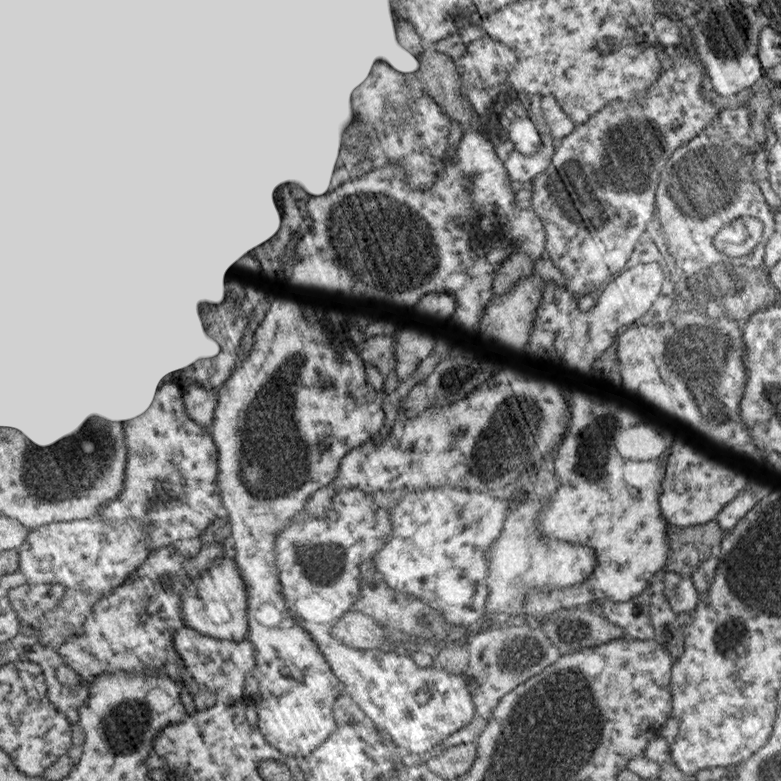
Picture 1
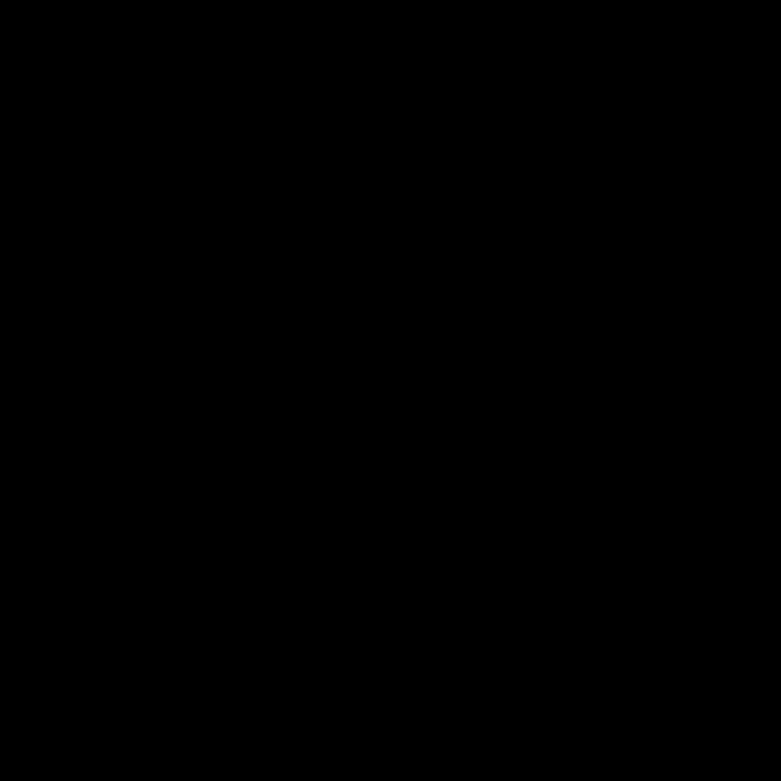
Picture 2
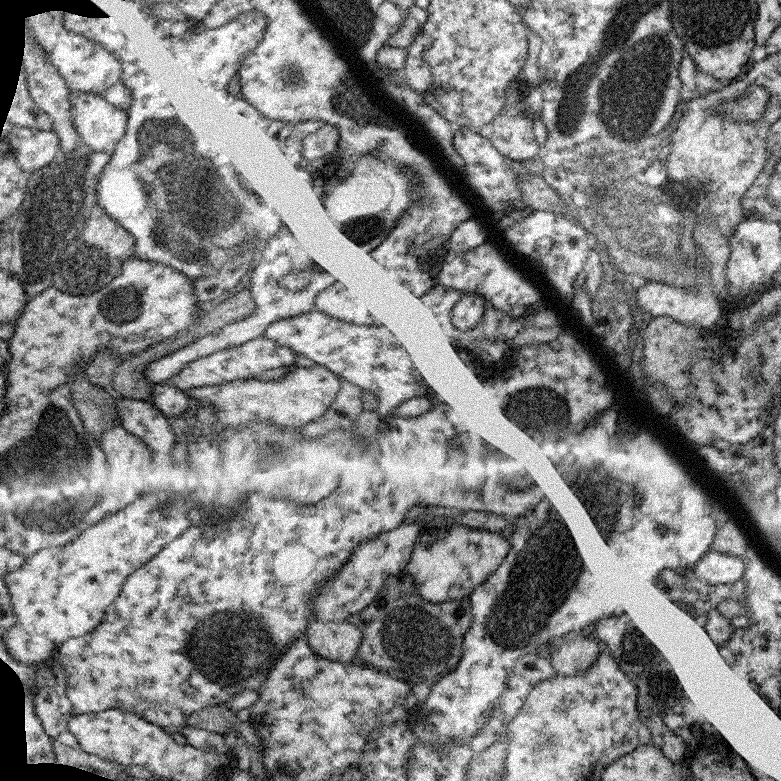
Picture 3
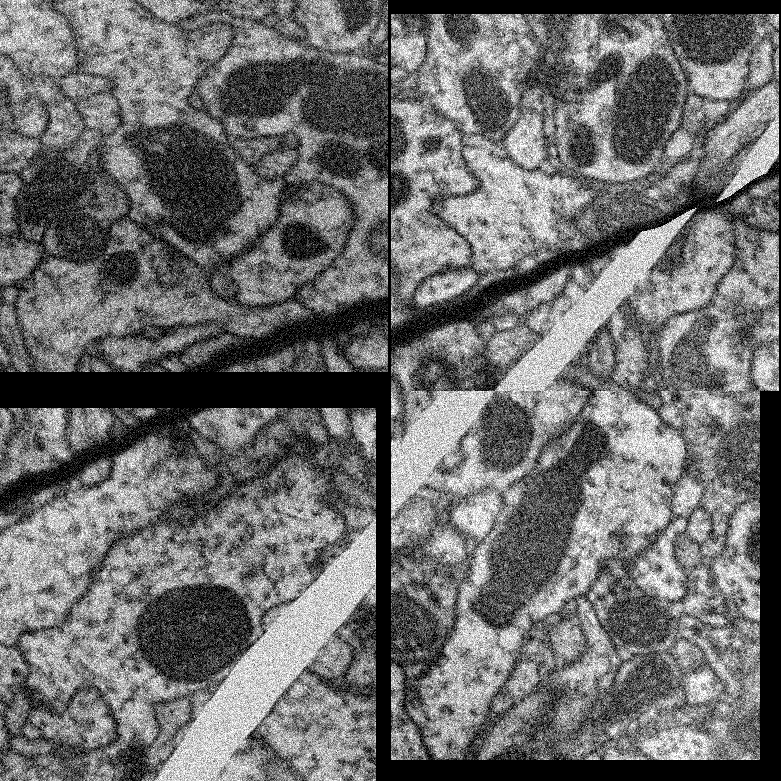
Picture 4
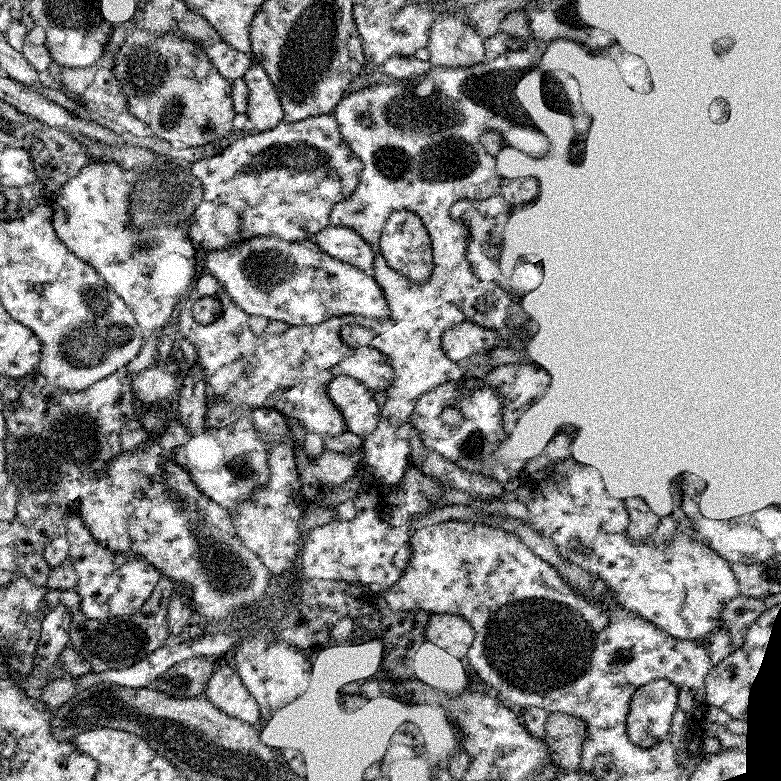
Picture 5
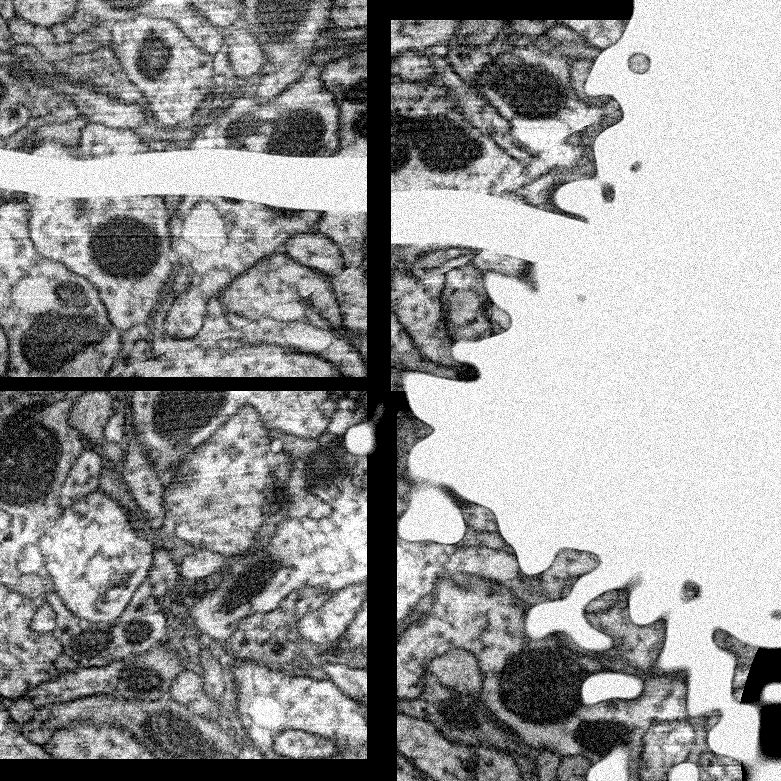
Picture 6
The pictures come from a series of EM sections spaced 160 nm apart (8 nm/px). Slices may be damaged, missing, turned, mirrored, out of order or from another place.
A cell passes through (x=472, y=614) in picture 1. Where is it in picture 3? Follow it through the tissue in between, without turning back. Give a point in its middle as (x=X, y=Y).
(x=450, y=564)

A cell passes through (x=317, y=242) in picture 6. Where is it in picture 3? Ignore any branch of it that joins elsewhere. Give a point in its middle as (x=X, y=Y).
(x=472, y=234)

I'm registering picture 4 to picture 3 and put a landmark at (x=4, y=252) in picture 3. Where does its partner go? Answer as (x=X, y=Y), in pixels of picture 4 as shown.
(x=4, y=214)

